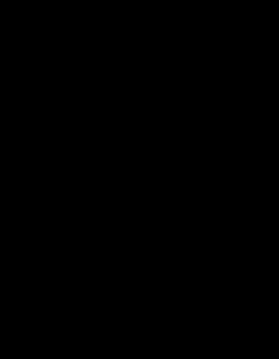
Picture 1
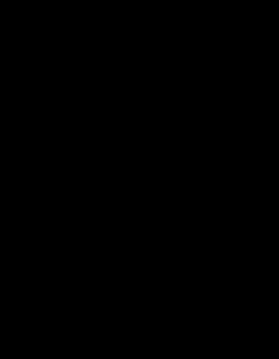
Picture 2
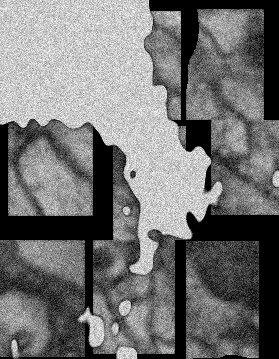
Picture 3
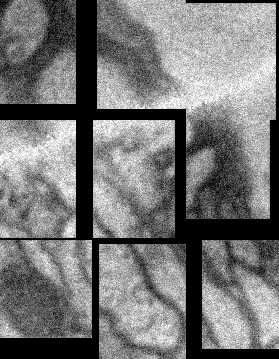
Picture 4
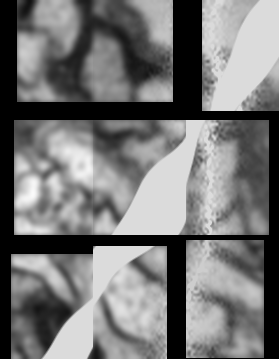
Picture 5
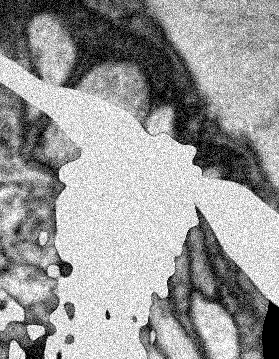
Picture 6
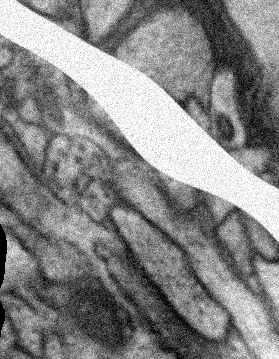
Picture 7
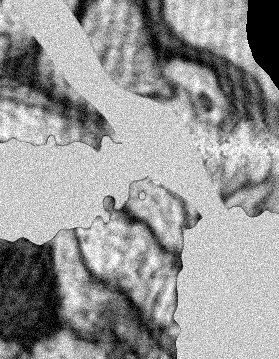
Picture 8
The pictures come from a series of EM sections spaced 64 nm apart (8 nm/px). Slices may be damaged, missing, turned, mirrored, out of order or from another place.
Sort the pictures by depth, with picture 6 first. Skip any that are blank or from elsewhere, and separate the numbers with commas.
6, 7, 4, 5, 3, 8

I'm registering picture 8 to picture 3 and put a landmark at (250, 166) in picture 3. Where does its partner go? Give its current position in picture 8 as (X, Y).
(169, 337)

